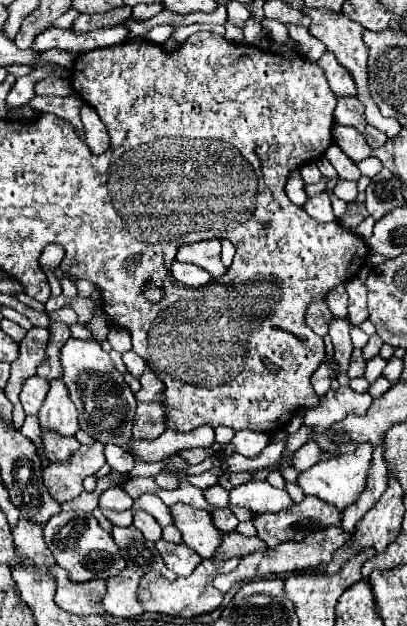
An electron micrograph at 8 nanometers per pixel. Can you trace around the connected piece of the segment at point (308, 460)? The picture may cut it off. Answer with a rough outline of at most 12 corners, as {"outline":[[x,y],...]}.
{"outline":[[310,439],[294,453],[292,467],[310,469],[326,453]]}

